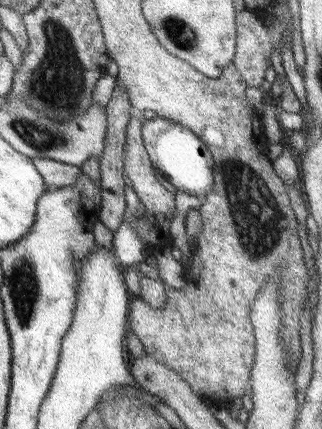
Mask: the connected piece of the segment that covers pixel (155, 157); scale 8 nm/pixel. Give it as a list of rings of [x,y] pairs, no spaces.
[[[149,115],[143,122],[142,135],[151,164],[174,187],[201,199],[212,193],[216,182],[216,160],[208,145],[196,133],[190,131],[189,127],[158,115]]]

